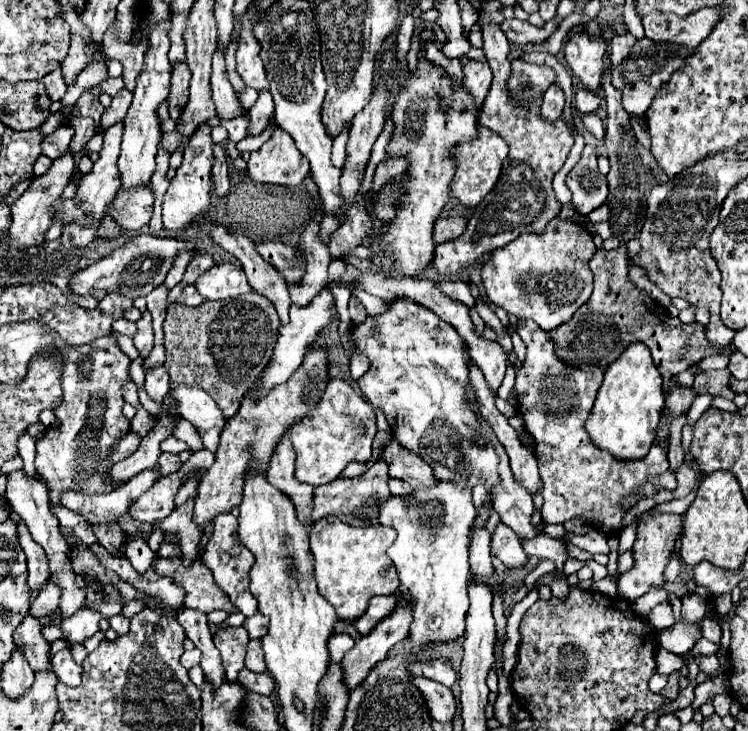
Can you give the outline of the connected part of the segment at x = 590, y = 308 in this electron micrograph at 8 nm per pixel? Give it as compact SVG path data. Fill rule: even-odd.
M624 245L612 251L596 251L590 261L590 269L594 273L594 293L590 301L584 303L568 323L554 329L554 343L558 345L556 351L572 351L572 365L578 369L606 369L616 355L638 341L652 351L656 367L664 367L674 375L686 371L690 365L698 365L704 357L732 351L730 345L708 347L706 331L700 323L684 325L680 319L670 317L654 299L650 299L644 289L638 289L628 277L628 249ZM570 331L578 335L576 343L572 343L568 335Z

